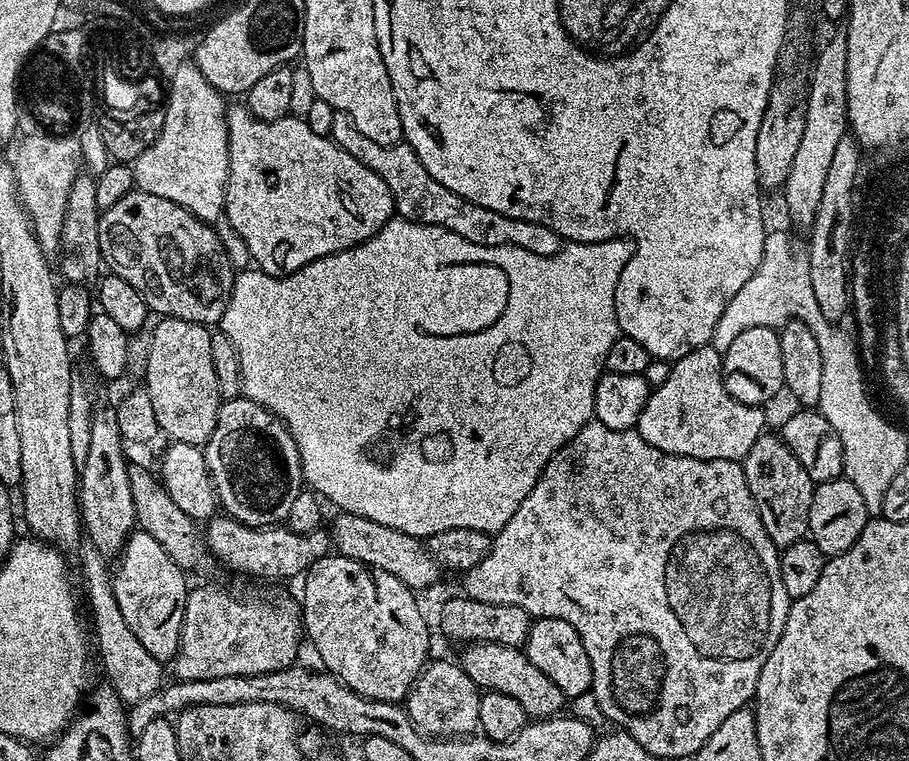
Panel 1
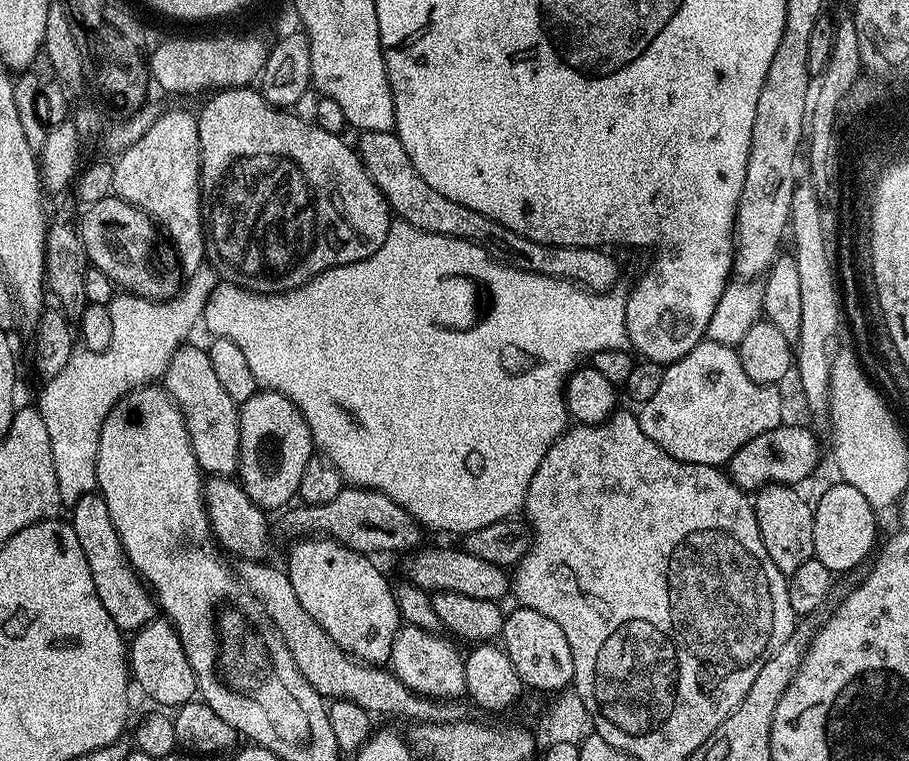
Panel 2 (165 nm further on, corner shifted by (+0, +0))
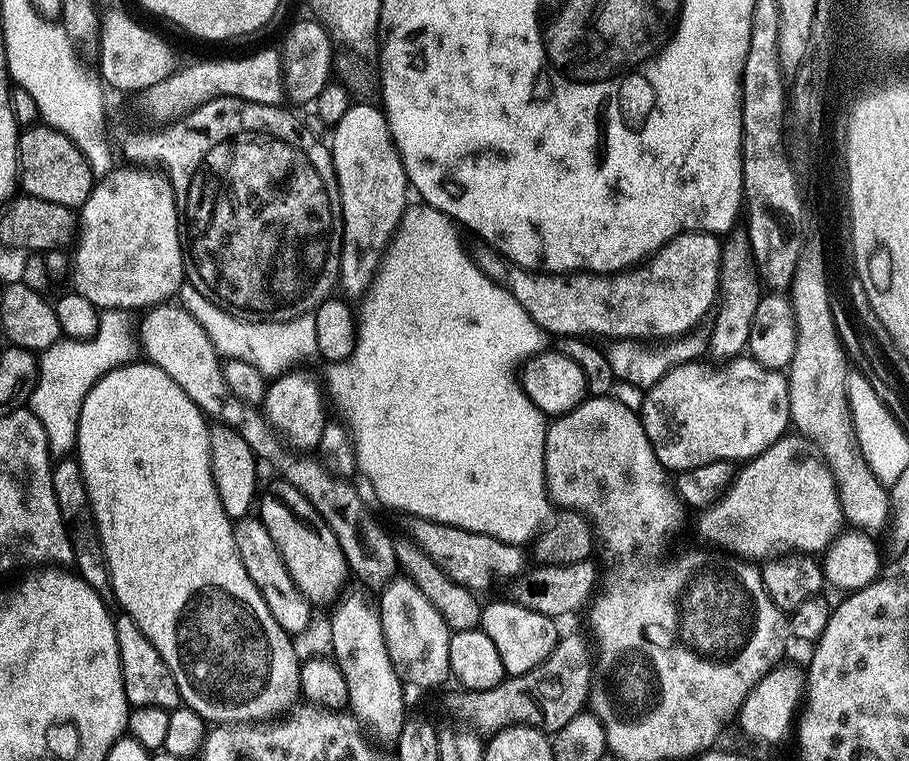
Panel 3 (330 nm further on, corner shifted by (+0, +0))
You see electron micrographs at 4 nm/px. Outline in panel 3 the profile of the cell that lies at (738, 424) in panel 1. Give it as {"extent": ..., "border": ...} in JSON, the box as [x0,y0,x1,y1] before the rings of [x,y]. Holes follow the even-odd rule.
{"extent":[638,354,790,473],"border":[[[741,354],[735,358],[725,359],[723,362],[712,362],[716,364],[704,364],[705,362],[689,362],[679,364],[671,368],[665,376],[643,393],[644,401],[638,404],[638,415],[642,426],[646,430],[646,438],[650,438],[650,446],[658,458],[662,467],[673,473],[693,472],[698,466],[706,466],[706,462],[718,462],[719,460],[730,460],[733,462],[747,462],[754,456],[760,456],[774,441],[785,435],[790,428],[790,417],[788,415],[788,378],[783,371],[774,368],[763,368],[757,360]]]}

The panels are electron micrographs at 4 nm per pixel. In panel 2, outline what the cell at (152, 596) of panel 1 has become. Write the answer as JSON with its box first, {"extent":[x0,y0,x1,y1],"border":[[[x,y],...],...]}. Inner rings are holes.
{"extent":[70,491,158,633],"border":[[[95,491],[85,494],[70,508],[70,523],[74,534],[78,534],[78,542],[82,545],[82,554],[86,554],[86,563],[90,565],[90,574],[94,578],[94,590],[98,590],[98,598],[102,598],[102,606],[106,606],[106,614],[114,618],[114,622],[125,633],[135,633],[137,628],[149,624],[158,612],[158,605],[148,587],[126,558],[122,550],[122,542],[110,522],[110,510],[106,510],[106,502]]]}

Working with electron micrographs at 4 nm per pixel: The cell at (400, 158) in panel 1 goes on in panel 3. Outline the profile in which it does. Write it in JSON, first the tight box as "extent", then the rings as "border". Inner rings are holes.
{"extent":[470,230,722,338],"border":[[[689,230],[672,237],[639,266],[611,275],[603,272],[541,272],[510,266],[509,261],[487,244],[477,243],[470,255],[491,280],[503,284],[508,293],[553,337],[585,337],[594,332],[611,338],[679,338],[697,327],[700,318],[718,300],[722,240],[711,232]]]}

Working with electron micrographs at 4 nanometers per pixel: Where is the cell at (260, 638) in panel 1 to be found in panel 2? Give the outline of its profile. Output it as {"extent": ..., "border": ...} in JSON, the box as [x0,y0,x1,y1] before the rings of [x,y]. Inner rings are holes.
{"extent":[127,618,197,710],"border":[[[154,618],[149,624],[137,628],[127,645],[128,667],[131,679],[153,700],[153,705],[164,710],[175,710],[197,695],[192,667],[182,650],[176,627],[167,618]]]}

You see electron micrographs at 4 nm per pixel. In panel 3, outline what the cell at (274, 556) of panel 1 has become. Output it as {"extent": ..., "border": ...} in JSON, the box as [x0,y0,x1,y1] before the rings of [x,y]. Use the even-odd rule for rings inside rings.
{"extent":[407,516,525,594],"border":[[[413,516],[407,522],[408,532],[412,535],[409,536],[411,543],[419,546],[451,580],[474,593],[484,594],[495,580],[508,578],[518,573],[520,567],[521,570],[525,567],[524,556],[520,553],[523,551],[517,545],[490,538],[490,534],[462,530],[458,526],[434,522],[421,516]]]}

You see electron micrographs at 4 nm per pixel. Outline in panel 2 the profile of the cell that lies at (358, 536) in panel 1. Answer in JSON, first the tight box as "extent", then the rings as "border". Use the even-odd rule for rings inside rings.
{"extent":[407,547,510,601],"border":[[[421,547],[407,557],[407,579],[423,588],[425,592],[453,592],[466,598],[482,598],[483,600],[503,601],[504,595],[510,592],[510,576],[507,571],[494,562],[486,562],[483,558],[474,558],[474,554],[465,552],[463,547],[427,548]]]}

